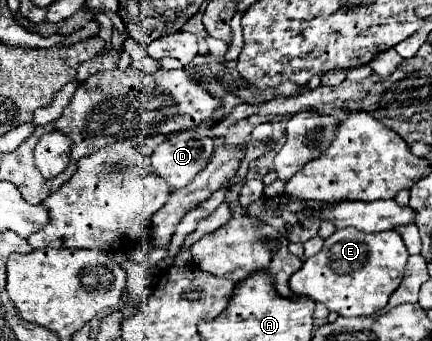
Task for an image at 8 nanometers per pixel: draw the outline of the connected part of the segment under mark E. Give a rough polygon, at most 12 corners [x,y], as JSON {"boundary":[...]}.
{"boundary":[[336,229],[290,277],[342,317],[372,315],[402,281],[398,231]]}

